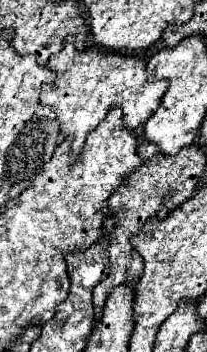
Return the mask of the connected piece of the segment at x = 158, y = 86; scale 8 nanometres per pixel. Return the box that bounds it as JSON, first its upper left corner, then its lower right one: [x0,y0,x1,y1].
[41,35,169,157]

